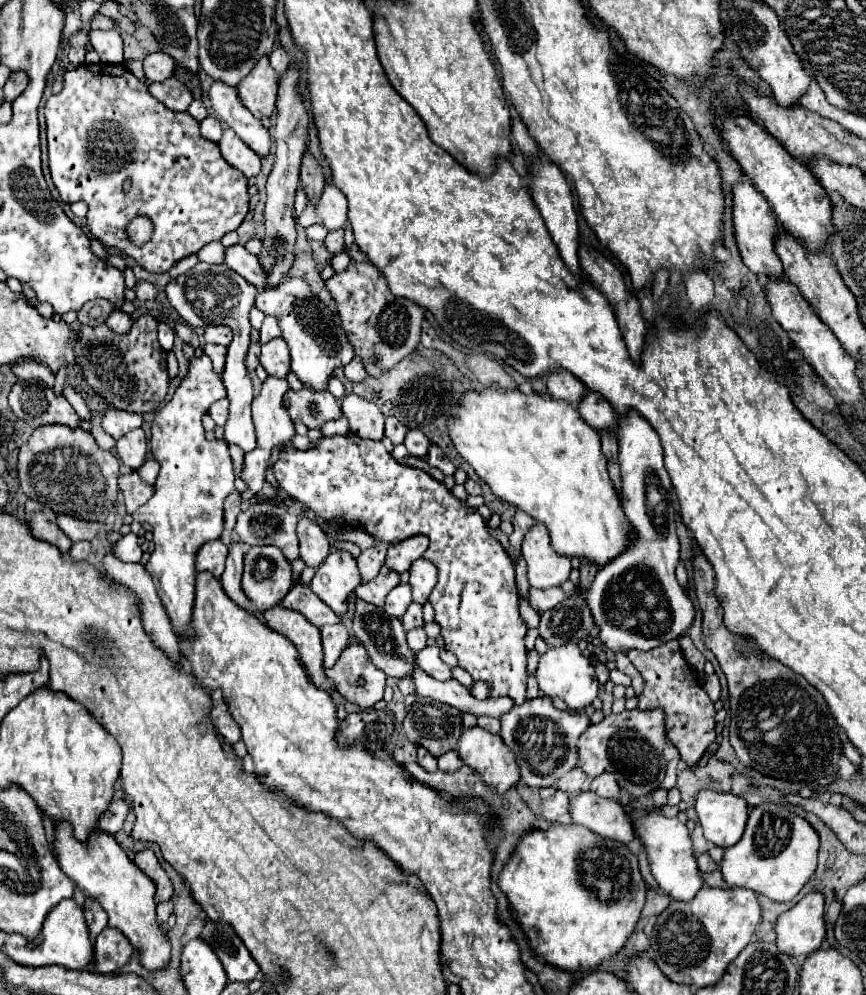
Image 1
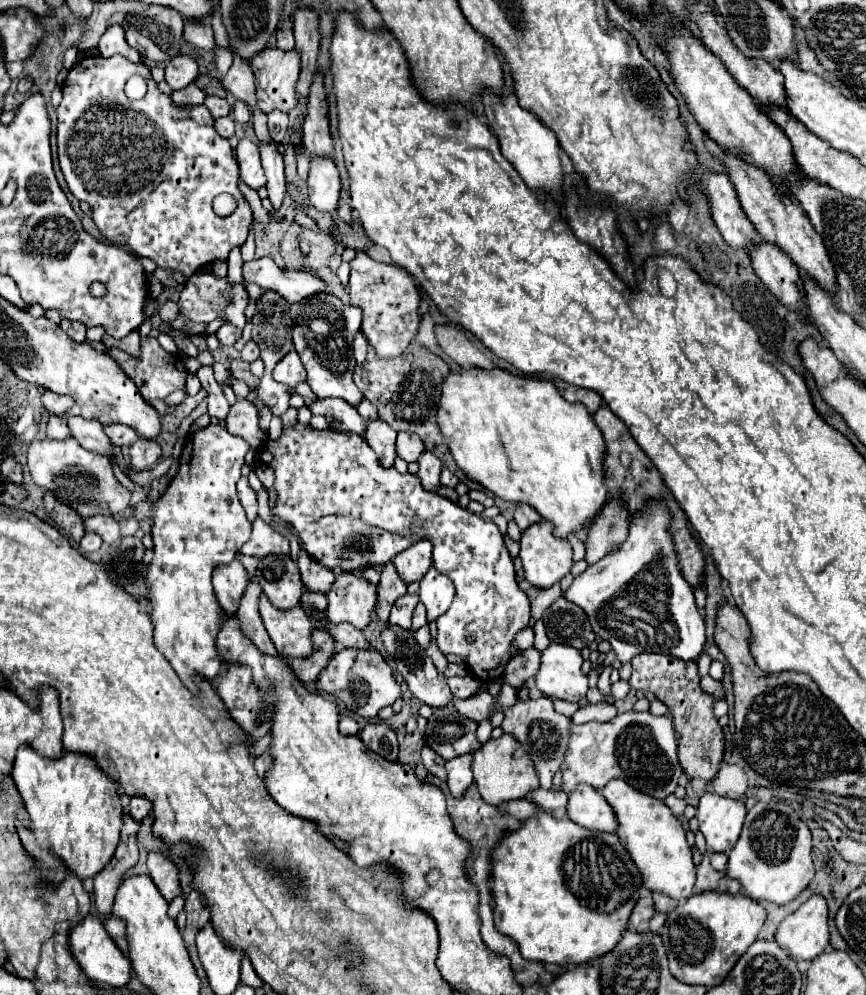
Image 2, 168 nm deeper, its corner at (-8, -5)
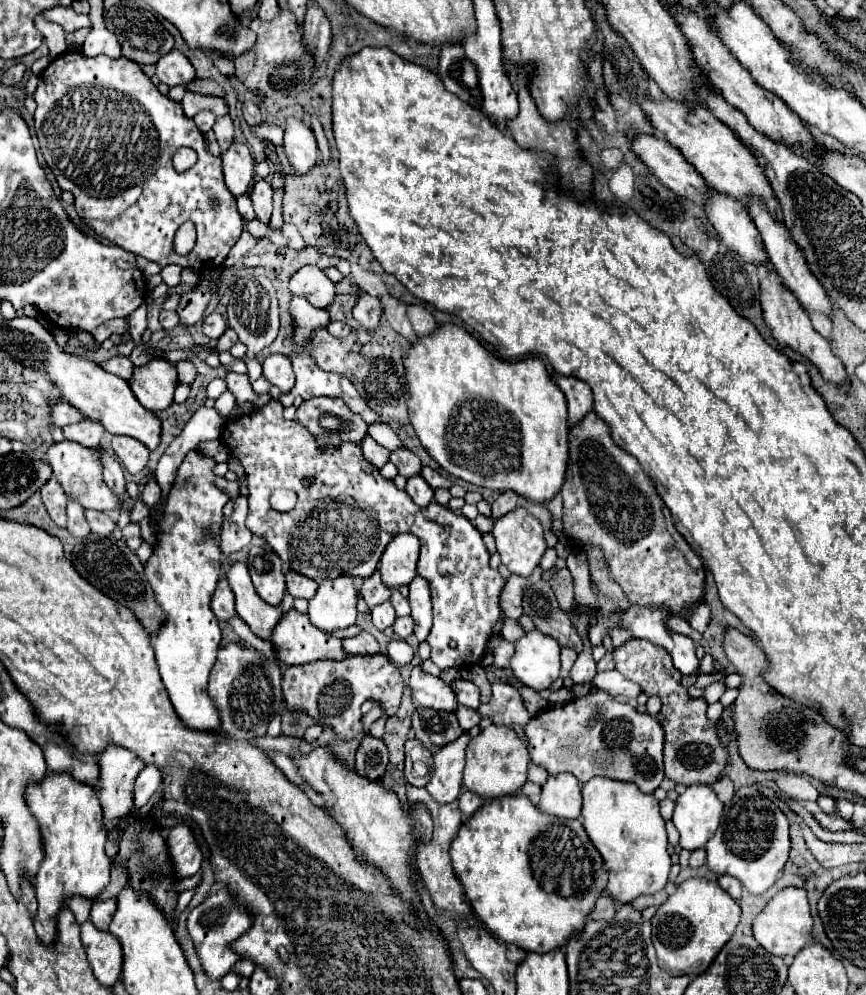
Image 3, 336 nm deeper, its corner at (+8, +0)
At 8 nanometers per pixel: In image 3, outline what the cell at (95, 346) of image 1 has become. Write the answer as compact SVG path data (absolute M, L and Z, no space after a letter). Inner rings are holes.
M154 357L142 367L134 367L134 375L128 381L136 399L150 411L162 411L174 401L174 389L178 385L176 367L164 357Z

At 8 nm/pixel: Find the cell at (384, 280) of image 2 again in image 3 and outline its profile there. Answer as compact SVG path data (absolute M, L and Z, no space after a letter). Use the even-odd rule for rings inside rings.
M354 287L354 289L356 289L356 305L352 309L352 317L362 327L376 329L384 317L384 305L382 305L380 297L374 297L360 287Z

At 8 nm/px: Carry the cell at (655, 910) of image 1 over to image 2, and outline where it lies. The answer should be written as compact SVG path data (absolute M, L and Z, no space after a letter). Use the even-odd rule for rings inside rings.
M640 890L640 898L638 898L638 902L636 902L636 906L634 906L634 910L632 910L632 914L630 914L630 922L628 922L628 928L632 926L632 924L638 924L638 922L648 922L652 916L654 916L654 902L652 902L652 894L648 892L648 890Z

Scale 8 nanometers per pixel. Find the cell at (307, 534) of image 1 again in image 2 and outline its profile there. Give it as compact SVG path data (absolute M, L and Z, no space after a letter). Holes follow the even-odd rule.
M304 552L298 558L298 568L300 568L306 590L326 594L332 588L334 574L328 572L326 568L320 568L320 564L316 564L314 560L308 560L308 556L304 556Z

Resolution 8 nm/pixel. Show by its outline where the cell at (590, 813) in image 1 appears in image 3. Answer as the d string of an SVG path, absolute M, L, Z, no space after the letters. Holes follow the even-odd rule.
M568 773L548 777L548 781L542 785L538 809L562 819L580 819L582 789L578 779Z

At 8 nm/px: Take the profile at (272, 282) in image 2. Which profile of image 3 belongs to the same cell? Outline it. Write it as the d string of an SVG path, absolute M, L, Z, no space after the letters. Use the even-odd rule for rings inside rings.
M306 265L296 271L288 281L288 289L290 295L300 295L316 307L328 307L336 295L334 283L314 265Z

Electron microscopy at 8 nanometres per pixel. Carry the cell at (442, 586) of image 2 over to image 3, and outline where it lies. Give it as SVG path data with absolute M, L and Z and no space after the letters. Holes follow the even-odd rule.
M420 575L412 579L410 587L410 607L412 607L412 619L414 619L414 635L418 641L426 641L430 627L432 627L432 599L430 599L430 587L428 581Z

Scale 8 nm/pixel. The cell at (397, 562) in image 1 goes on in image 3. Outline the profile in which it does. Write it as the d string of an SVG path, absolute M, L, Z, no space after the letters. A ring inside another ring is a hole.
M412 533L396 535L388 543L378 563L378 571L382 573L384 585L388 587L408 585L416 575L416 561L418 561L418 539Z

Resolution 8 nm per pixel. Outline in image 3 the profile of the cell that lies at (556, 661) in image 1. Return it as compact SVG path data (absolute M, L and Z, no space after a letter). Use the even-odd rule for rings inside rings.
M540 631L526 633L518 643L510 669L518 681L534 691L550 689L560 677L560 645Z

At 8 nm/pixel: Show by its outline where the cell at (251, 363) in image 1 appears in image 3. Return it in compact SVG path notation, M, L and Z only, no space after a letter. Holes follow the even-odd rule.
M226 329L226 331L224 331L224 335L218 339L216 349L218 349L218 351L230 351L230 347L232 347L236 341L238 341L236 333L234 333L232 329Z

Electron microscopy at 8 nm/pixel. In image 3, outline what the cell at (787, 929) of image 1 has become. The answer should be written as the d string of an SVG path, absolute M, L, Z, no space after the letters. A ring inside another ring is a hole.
M796 887L782 889L758 913L758 917L752 923L752 929L754 929L754 939L772 955L778 955L778 957L796 955L804 945L808 945L812 941L812 915L810 915L806 891L796 889Z

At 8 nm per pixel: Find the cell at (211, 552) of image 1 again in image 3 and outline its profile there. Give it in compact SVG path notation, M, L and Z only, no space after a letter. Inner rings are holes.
M220 579L216 589L214 589L214 595L212 595L212 611L214 615L224 621L224 619L230 619L236 611L234 611L234 595L232 595L232 589L228 587L228 581L226 579Z

